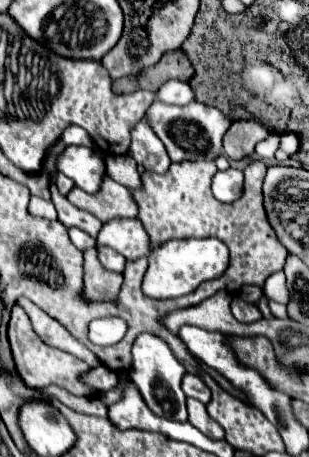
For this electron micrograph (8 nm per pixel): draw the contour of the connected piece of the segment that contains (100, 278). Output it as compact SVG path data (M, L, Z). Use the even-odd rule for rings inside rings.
M90 248L84 254L84 296L88 300L100 300L110 302L116 298L120 286L122 286L122 274L108 272L100 260L96 248Z

